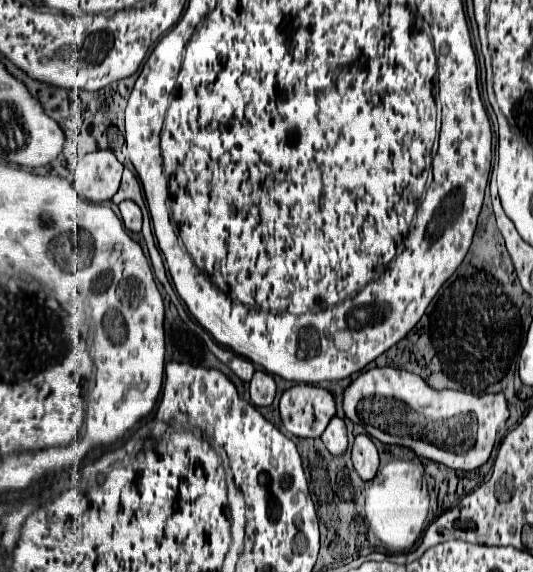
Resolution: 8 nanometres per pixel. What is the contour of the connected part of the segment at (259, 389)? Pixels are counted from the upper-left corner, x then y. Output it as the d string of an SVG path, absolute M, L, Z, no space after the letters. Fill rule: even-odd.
M264 370L254 372L254 378L250 380L250 398L256 406L270 406L274 402L276 382L268 372Z

